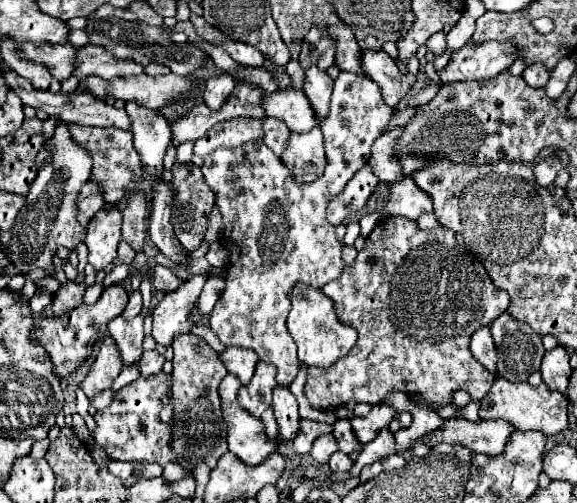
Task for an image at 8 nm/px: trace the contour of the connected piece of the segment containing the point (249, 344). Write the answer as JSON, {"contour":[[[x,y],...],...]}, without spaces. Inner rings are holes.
{"contour":[[[340,73],[334,81],[334,93],[330,103],[330,115],[322,121],[322,133],[326,141],[326,157],[328,165],[322,177],[312,183],[298,185],[290,173],[290,169],[280,161],[278,155],[270,153],[264,141],[252,141],[234,149],[216,149],[204,159],[204,179],[216,195],[216,205],[224,217],[224,233],[222,243],[230,251],[230,263],[226,267],[226,289],[214,311],[210,315],[210,327],[218,335],[224,345],[254,349],[260,361],[272,363],[278,367],[276,383],[282,387],[290,387],[294,377],[298,375],[298,357],[296,345],[286,329],[286,317],[290,307],[290,293],[296,283],[312,285],[314,289],[324,287],[326,283],[338,279],[344,269],[344,261],[340,257],[342,243],[336,239],[334,227],[326,221],[326,207],[330,199],[334,199],[346,183],[354,177],[354,173],[368,163],[372,143],[386,129],[392,111],[380,95],[380,89],[374,81],[364,75]]]}

